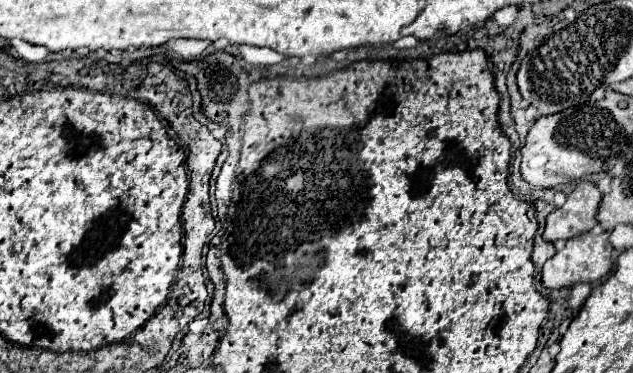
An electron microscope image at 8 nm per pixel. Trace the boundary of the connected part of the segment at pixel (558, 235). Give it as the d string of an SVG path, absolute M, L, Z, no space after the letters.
M581 180L567 196L567 202L547 216L543 238L549 242L569 240L573 236L579 236L581 232L591 230L597 224L595 214L599 202L601 202L599 188L589 180Z

